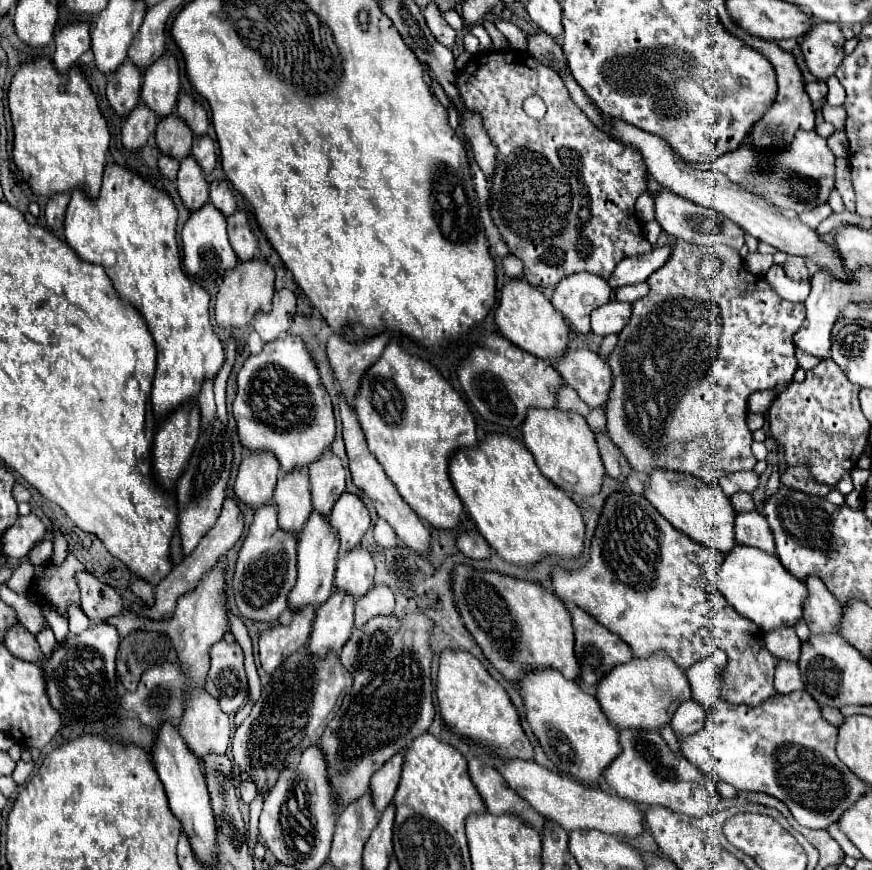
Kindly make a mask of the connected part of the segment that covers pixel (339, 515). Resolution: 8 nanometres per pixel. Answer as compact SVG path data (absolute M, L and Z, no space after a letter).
M343 492L331 510L329 522L339 530L341 552L347 552L353 546L359 546L371 524L371 516L357 492Z

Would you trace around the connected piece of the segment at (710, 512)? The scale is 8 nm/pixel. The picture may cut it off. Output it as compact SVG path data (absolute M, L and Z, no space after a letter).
M653 470L649 476L649 486L645 498L659 510L659 514L679 532L689 536L693 542L705 544L717 554L729 554L733 550L735 534L733 534L733 518L735 510L731 500L723 494L719 486L709 486L691 474L677 474L665 470Z

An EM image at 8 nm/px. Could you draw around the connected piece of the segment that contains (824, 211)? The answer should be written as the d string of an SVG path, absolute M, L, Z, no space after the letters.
M823 204L823 206L817 206L817 208L809 210L809 212L803 212L803 214L799 216L799 220L805 222L807 226L811 226L811 228L817 228L829 214L831 214L829 204Z

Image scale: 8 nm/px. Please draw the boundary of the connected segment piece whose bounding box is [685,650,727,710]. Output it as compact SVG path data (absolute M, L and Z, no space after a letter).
M715 650L709 658L697 662L695 666L691 666L685 674L691 686L691 694L693 700L699 702L705 710L711 708L717 702L719 696L719 682L715 678L715 672L719 668L725 668L727 664L727 656L723 650Z

